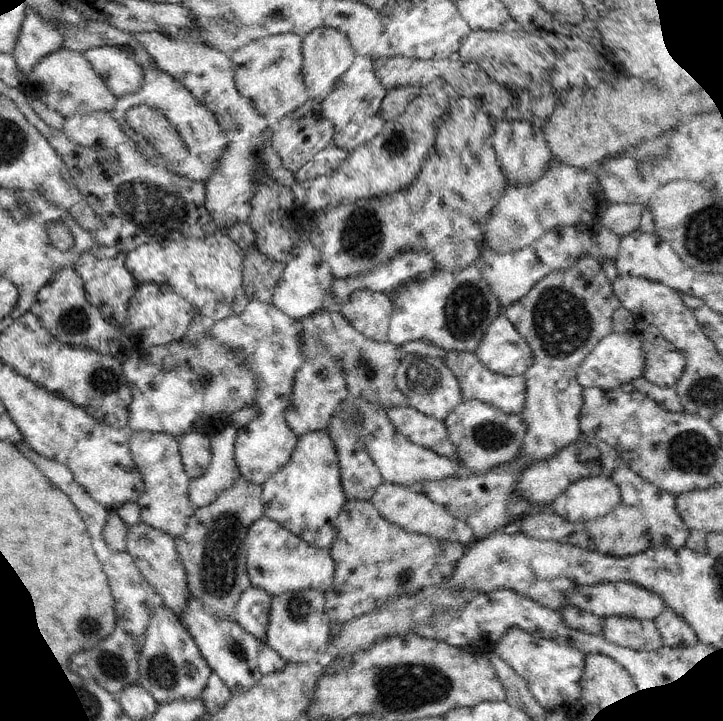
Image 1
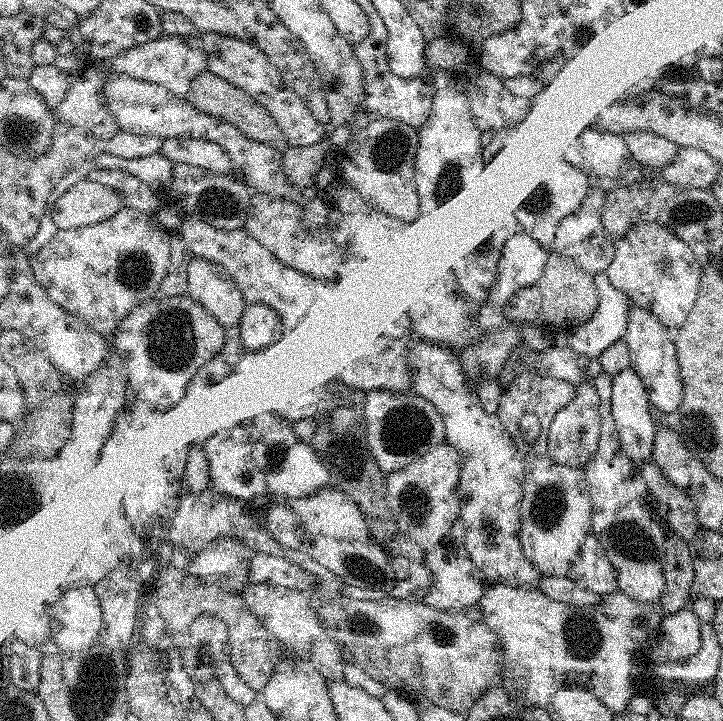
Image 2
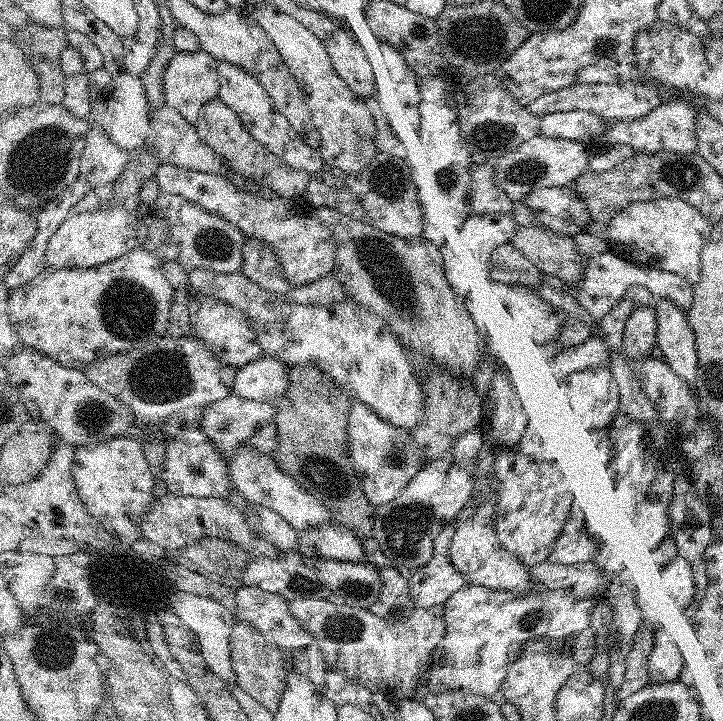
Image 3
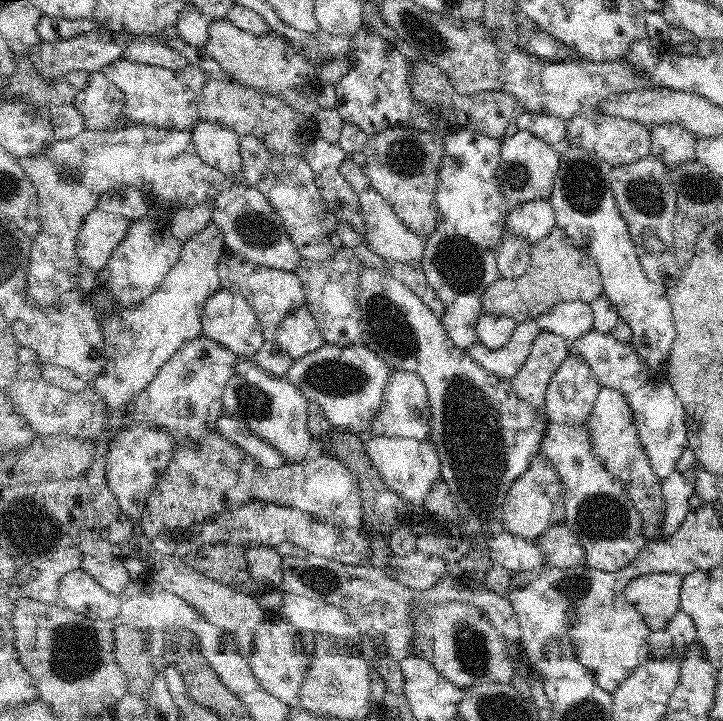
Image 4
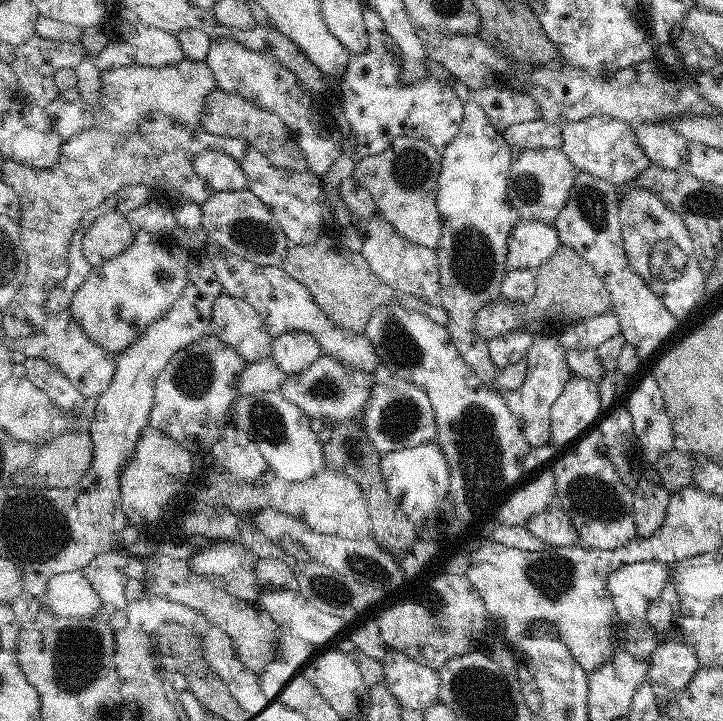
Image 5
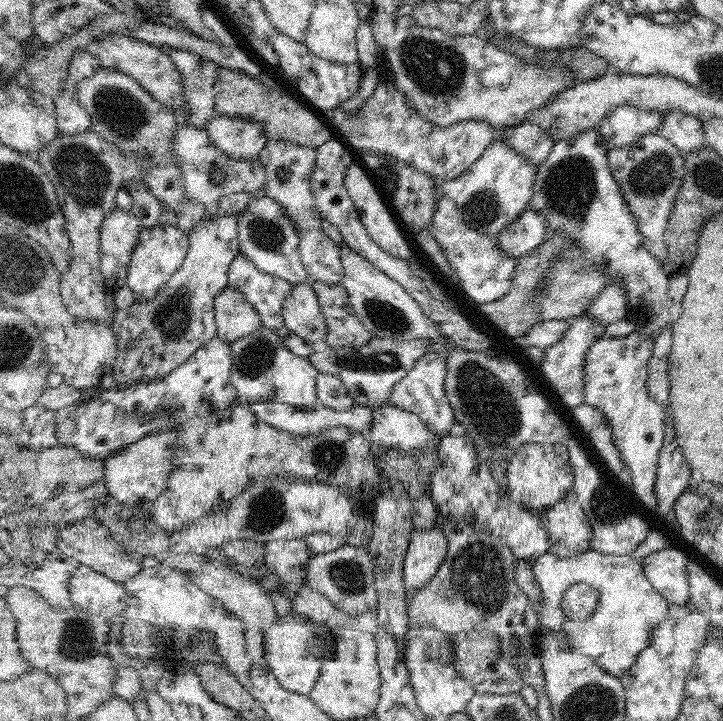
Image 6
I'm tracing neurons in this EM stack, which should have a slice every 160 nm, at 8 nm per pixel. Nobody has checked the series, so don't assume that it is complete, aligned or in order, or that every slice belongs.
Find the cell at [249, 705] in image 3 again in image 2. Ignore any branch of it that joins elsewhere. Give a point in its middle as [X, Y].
[260, 719]

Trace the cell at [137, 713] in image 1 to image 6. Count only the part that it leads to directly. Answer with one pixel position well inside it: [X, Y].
[688, 132]

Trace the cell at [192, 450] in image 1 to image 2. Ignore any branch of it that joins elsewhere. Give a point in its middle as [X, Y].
[542, 395]

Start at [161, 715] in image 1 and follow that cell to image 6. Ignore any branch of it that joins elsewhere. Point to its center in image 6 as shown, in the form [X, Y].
[625, 126]

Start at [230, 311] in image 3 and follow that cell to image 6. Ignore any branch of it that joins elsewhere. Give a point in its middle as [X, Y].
[236, 317]

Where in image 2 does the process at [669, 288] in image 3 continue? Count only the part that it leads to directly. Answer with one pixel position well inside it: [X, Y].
[611, 323]

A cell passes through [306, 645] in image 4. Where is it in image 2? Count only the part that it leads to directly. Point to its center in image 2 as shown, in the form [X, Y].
[298, 694]

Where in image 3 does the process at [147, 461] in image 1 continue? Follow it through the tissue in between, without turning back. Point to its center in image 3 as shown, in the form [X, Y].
[592, 399]

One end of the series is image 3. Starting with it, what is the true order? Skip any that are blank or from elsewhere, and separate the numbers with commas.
3, 2, 5, 4, 6, 1

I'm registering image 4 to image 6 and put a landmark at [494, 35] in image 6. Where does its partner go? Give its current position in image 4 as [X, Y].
[514, 25]

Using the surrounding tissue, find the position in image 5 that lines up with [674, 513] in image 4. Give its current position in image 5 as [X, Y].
[664, 502]

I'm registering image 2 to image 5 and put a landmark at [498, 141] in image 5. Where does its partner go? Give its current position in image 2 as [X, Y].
[480, 118]

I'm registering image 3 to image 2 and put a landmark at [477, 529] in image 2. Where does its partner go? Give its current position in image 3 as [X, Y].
[459, 540]

